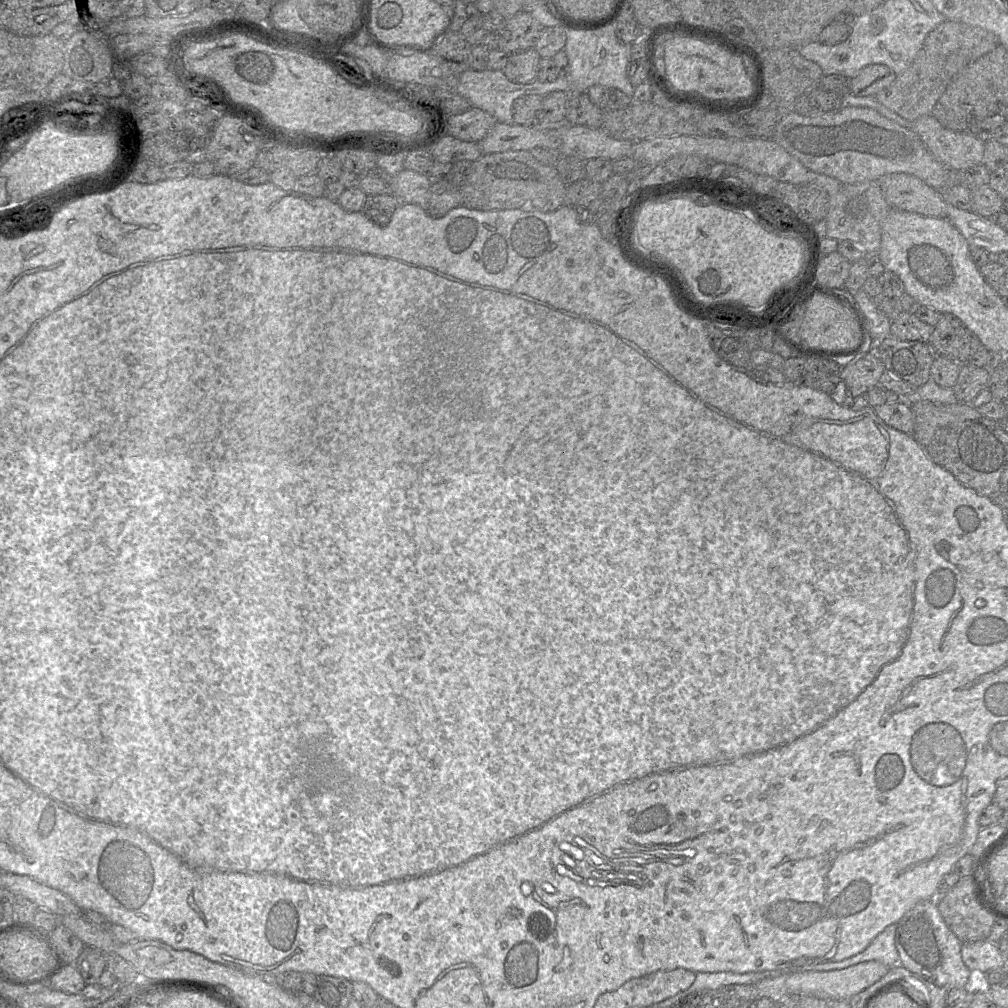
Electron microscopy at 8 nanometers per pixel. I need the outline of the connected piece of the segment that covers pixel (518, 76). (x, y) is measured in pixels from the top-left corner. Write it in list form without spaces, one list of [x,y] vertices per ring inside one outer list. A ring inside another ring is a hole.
[[[528,48],[518,53],[510,54],[503,68],[507,78],[519,84],[528,84],[538,79],[541,56],[535,48]]]

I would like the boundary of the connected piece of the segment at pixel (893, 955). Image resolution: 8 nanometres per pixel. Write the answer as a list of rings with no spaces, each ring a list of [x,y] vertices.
[[[896,924],[887,926],[862,952],[839,962],[825,962],[801,967],[797,971],[831,971],[844,969],[857,963],[875,960],[888,967],[900,964],[895,945]]]

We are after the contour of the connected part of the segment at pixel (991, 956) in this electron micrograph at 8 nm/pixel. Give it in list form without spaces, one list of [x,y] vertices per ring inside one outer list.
[[[987,939],[963,943],[962,960],[970,970],[979,970],[982,973],[1001,968],[1004,966],[1004,955],[998,949],[997,944]]]

